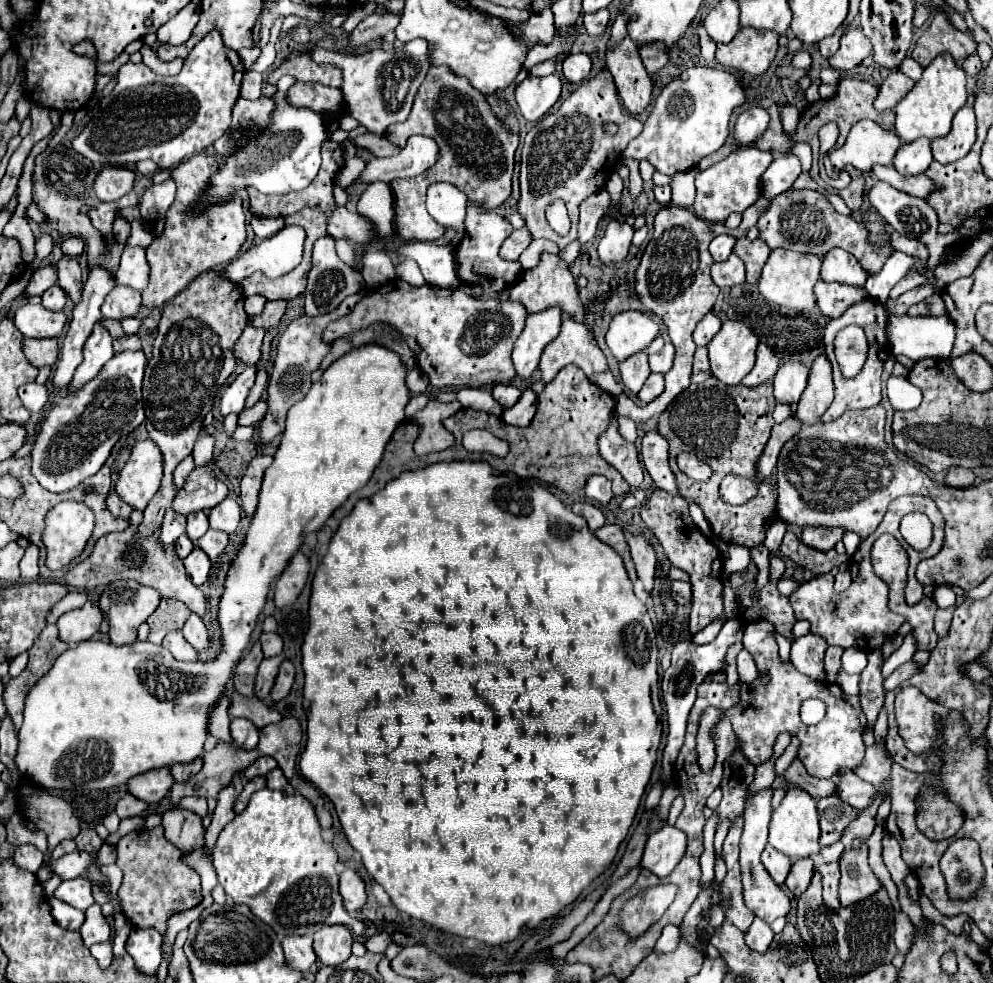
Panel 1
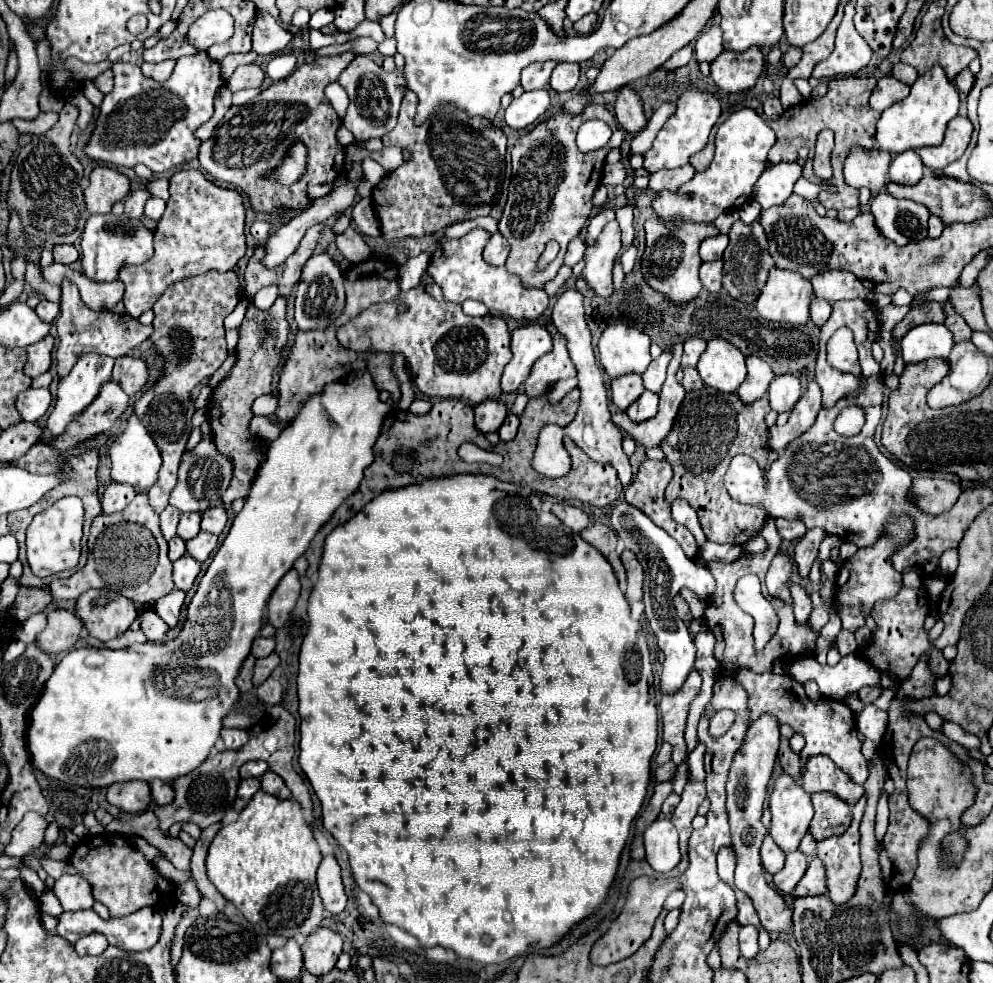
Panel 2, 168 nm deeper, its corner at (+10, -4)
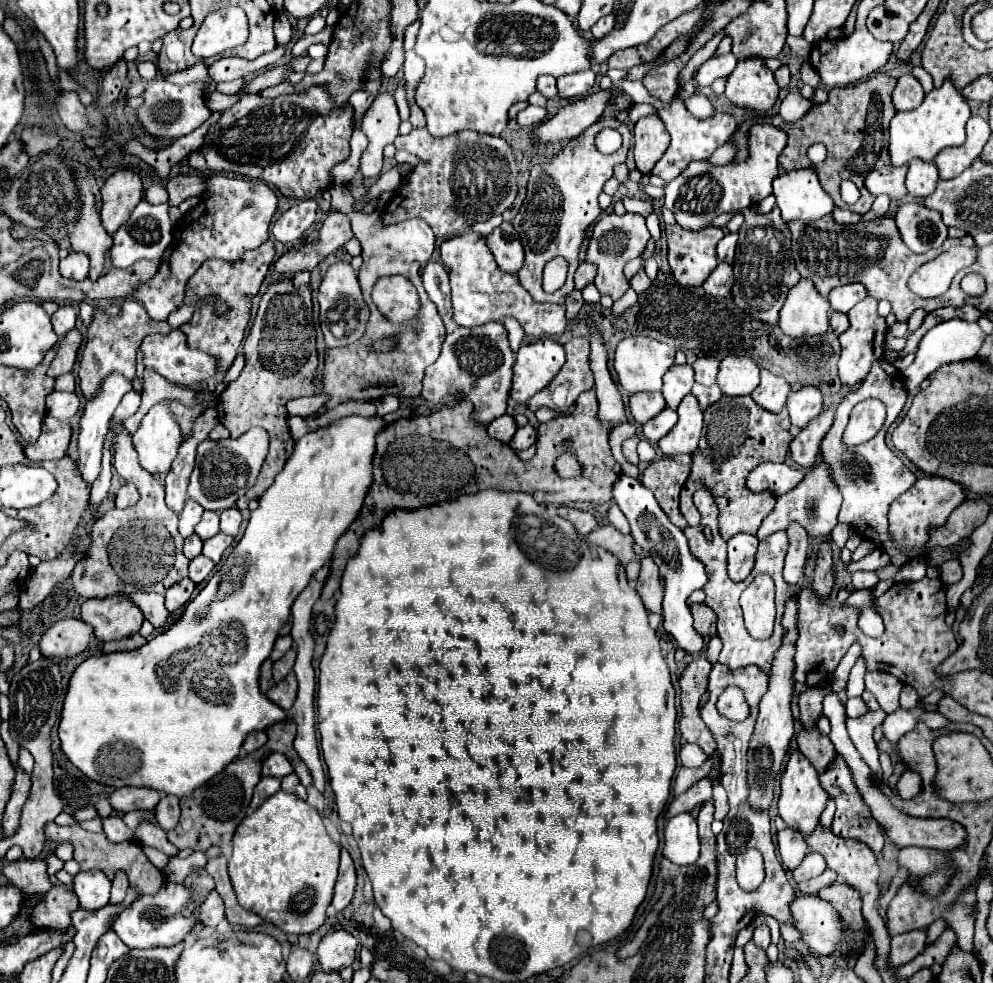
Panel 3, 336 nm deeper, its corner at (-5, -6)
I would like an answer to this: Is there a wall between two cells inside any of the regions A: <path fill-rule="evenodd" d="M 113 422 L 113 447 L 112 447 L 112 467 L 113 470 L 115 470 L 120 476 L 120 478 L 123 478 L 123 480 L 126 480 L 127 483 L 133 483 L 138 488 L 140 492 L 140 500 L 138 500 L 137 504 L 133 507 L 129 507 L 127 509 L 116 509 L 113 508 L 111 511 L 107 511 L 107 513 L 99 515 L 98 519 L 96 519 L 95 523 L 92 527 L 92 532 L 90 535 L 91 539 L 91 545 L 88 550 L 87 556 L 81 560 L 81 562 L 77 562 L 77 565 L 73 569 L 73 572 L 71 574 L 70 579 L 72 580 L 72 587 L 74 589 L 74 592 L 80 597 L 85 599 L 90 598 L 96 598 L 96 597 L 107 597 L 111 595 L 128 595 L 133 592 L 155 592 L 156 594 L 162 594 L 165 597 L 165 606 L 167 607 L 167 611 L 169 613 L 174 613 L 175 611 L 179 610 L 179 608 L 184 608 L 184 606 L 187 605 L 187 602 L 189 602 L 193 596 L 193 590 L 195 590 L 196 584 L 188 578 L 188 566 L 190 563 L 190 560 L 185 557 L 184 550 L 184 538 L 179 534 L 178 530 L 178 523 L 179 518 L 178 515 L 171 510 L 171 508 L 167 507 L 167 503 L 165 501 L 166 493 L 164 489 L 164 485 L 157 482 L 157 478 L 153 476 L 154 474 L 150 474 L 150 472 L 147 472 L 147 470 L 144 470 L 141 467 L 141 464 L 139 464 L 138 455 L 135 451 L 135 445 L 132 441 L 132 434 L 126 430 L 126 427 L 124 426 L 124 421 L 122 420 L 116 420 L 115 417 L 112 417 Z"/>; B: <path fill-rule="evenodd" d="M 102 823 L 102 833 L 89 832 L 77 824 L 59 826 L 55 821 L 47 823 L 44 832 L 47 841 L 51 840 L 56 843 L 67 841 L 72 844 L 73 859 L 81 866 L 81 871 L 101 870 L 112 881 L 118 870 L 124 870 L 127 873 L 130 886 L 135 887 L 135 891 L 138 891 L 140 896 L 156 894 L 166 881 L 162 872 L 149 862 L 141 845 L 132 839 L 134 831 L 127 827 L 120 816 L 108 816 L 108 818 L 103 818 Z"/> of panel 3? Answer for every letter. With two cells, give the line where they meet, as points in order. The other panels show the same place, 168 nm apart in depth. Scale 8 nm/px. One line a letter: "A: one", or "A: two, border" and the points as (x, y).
A: two, border (187, 577), (185, 576), (175, 581), (164, 594)
B: two, border (102, 833), (115, 843), (131, 839)

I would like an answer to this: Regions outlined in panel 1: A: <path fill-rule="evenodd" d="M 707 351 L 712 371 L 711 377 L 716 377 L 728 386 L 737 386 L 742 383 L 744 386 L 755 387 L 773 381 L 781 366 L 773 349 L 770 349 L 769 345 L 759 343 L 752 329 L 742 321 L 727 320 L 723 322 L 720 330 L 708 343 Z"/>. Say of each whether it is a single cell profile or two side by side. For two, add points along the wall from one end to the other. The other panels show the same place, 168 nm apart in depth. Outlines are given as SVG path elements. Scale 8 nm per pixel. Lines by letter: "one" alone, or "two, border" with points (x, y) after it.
A: two, border (759, 343), (754, 353), (753, 365), (741, 380), (742, 382)

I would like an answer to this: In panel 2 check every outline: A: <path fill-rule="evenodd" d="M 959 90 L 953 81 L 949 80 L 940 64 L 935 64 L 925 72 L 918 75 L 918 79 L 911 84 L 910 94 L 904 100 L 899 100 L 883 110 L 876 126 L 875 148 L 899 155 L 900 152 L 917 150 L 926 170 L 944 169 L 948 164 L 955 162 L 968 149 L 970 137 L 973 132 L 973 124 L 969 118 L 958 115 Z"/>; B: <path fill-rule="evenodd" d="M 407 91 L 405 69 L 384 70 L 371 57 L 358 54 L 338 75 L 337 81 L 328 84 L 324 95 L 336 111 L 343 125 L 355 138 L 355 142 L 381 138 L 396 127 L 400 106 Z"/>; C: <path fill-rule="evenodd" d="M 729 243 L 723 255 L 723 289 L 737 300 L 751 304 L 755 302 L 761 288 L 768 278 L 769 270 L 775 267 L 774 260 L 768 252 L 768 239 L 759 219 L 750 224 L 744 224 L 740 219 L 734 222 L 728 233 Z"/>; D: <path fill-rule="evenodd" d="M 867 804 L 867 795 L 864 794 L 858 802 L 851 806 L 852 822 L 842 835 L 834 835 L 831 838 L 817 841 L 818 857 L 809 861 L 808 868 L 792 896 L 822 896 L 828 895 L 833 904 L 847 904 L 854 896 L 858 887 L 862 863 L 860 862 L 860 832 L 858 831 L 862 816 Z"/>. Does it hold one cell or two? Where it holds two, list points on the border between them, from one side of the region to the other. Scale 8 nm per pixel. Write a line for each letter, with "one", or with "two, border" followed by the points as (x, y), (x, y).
A: two, border (957, 115), (946, 125), (943, 138), (938, 145), (922, 146), (917, 150)
B: two, border (337, 81), (349, 99), (342, 121)
C: one
D: two, border (818, 856), (826, 871), (825, 886), (827, 894)

